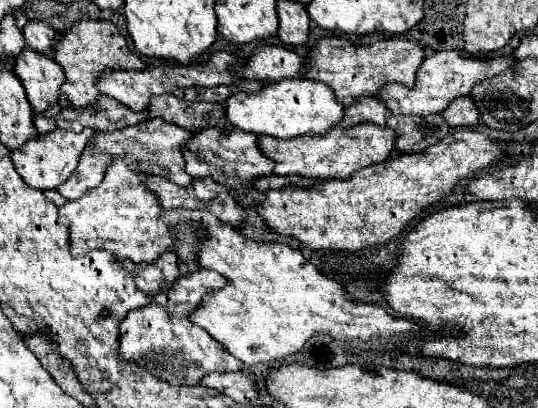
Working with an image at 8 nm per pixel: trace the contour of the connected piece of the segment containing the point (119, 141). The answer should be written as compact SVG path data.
M148 119L134 127L126 127L120 131L112 131L112 133L98 131L98 133L94 133L88 147L84 149L80 165L70 175L70 179L58 187L58 191L68 201L80 199L86 191L90 191L92 187L98 187L102 183L104 171L114 159L126 159L130 165L140 167L146 173L156 173L156 175L166 173L166 177L170 181L184 187L186 183L190 183L190 177L184 171L184 157L182 157L182 143L186 139L190 139L190 133L186 129L182 129L174 123L166 123L164 119Z

